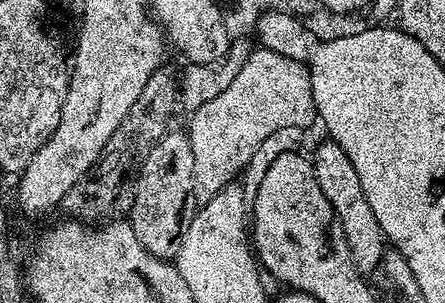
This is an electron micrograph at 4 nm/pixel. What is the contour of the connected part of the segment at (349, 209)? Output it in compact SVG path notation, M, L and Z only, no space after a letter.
M323 139L323 142L316 147L315 153L313 152L311 166L317 175L317 183L321 187L321 192L324 193L325 199L329 199L333 207L337 228L347 240L353 263L364 275L370 275L374 269L376 272L383 264L385 238L381 231L381 223L377 223L377 215L373 215L373 207L369 207L369 199L365 199L361 179L357 176L357 170L353 167L349 155L341 151L336 141Z

